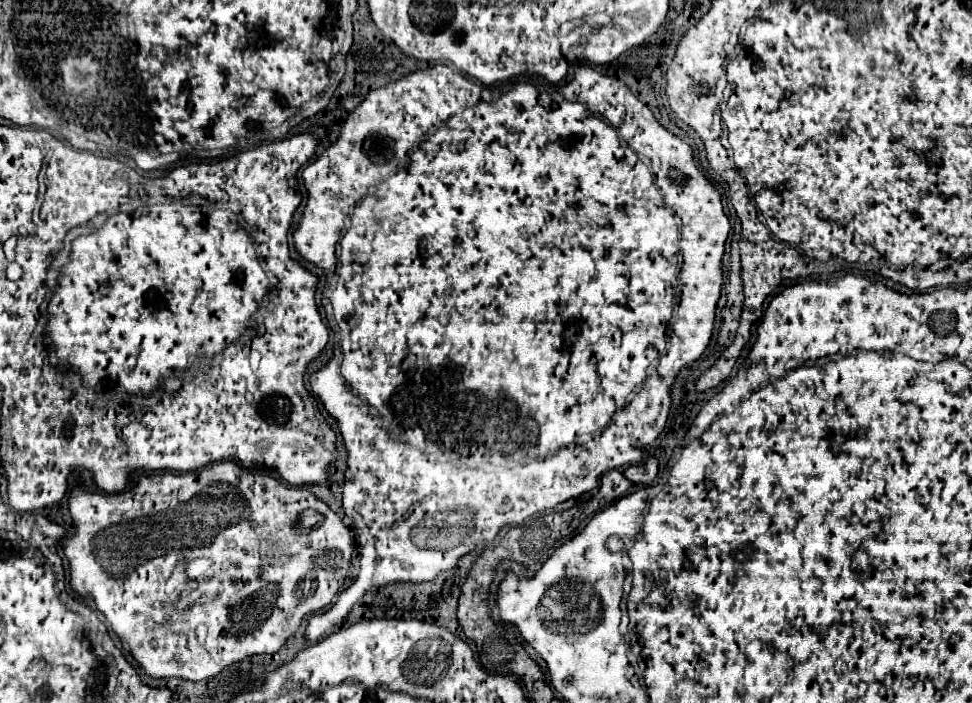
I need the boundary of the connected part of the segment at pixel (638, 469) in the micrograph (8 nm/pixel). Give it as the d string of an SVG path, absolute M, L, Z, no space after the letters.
M649 455L643 463L637 465L629 465L625 469L625 477L633 483L641 483L641 485L649 485L655 477L657 477L657 459L653 455Z

